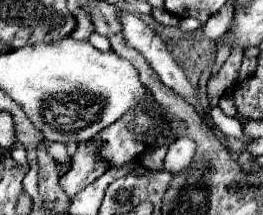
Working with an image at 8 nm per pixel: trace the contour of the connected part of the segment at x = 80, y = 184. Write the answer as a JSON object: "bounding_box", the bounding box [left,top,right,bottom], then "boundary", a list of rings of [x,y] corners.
{"bounding_box":[59,140,107,196],"boundary":[[[95,140],[91,144],[77,146],[77,152],[71,160],[69,172],[59,180],[61,188],[67,192],[67,196],[75,196],[81,192],[87,184],[91,184],[95,178],[99,178],[103,172],[107,172],[107,164],[95,156]]]}

